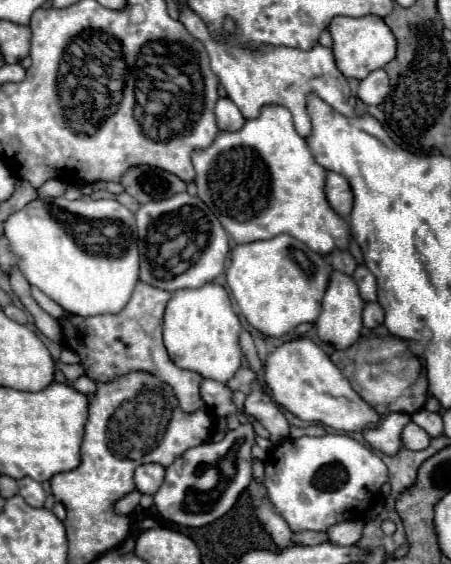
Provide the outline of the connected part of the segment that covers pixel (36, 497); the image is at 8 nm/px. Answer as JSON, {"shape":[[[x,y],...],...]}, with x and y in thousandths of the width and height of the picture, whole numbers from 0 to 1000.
{"shape":[[[49,846],[40,853],[40,863],[44,863],[44,878],[53,881],[53,888],[71,899],[93,899],[98,888],[102,888],[102,874],[93,867],[93,860],[67,846]]]}

